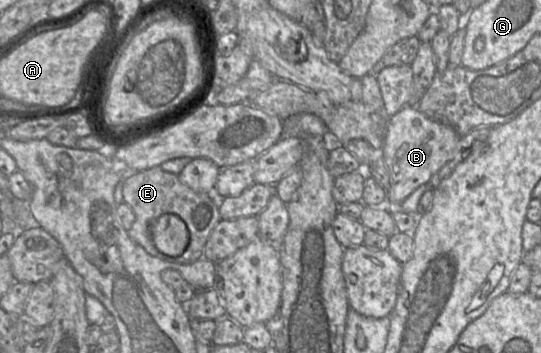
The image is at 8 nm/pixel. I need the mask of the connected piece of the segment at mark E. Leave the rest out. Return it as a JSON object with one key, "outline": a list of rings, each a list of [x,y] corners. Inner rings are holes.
{"outline":[[[160,166],[136,172],[125,178],[122,194],[124,202],[132,208],[135,214],[135,221],[128,230],[128,234],[149,255],[178,264],[190,264],[203,258],[208,237],[222,219],[219,207],[217,207],[218,201],[221,201],[225,197],[222,197],[218,193],[195,192],[183,184],[179,180],[178,175],[164,171]],[[167,213],[180,217],[185,222],[189,232],[189,244],[185,251],[177,257],[170,257],[158,251],[152,240],[151,227],[153,223],[161,215]]]}

